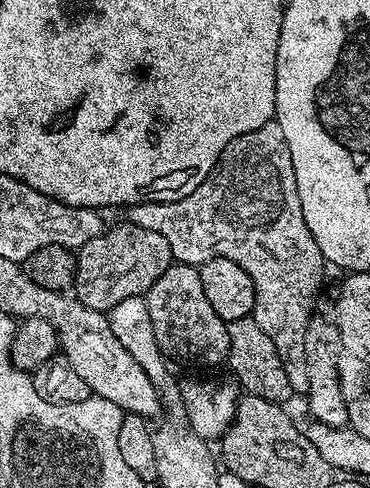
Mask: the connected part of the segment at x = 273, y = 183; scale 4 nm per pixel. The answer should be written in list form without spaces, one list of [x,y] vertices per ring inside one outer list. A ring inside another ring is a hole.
[[[273,121],[262,129],[242,133],[226,145],[222,157],[194,193],[169,203],[136,203],[127,208],[126,219],[162,233],[177,263],[199,265],[214,257],[226,257],[242,265],[254,281],[256,324],[274,341],[293,392],[307,392],[306,333],[326,264],[303,216],[294,161],[282,125]]]

